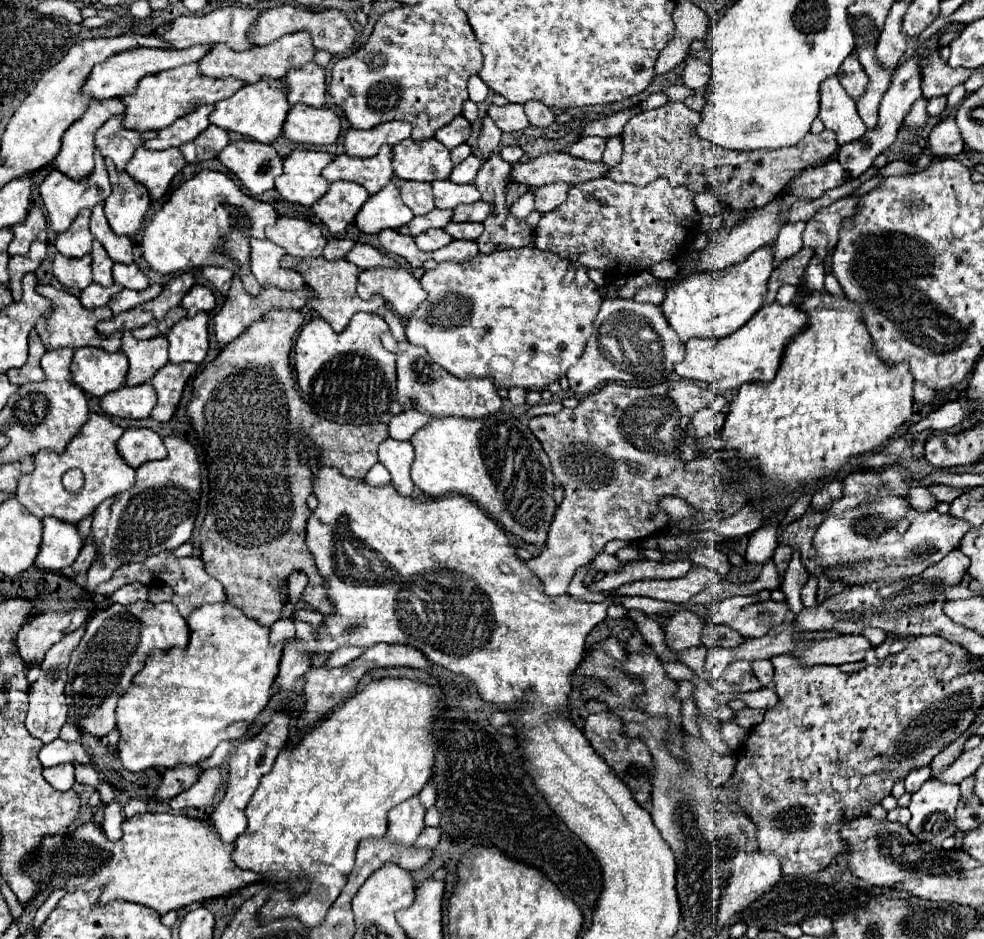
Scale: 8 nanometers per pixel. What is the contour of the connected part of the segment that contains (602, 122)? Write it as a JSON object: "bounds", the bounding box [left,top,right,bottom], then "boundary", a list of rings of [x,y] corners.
{"bounds":[582,106,642,138],"boundary":[[[632,106],[632,108],[626,108],[626,110],[620,110],[616,114],[610,114],[606,118],[600,118],[596,122],[590,122],[582,128],[582,136],[602,136],[602,138],[610,138],[610,136],[618,136],[622,134],[622,128],[624,124],[634,116],[634,114],[640,114],[642,108],[638,106]]]}

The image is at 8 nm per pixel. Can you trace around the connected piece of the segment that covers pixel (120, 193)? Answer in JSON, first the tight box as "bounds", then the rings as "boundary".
{"bounds":[104,158,150,236],"boundary":[[[108,158],[106,168],[112,184],[112,194],[106,198],[104,206],[108,224],[118,236],[134,236],[140,230],[150,206],[148,192],[144,184],[136,182],[132,176],[128,176],[128,172],[116,170],[112,160]]]}

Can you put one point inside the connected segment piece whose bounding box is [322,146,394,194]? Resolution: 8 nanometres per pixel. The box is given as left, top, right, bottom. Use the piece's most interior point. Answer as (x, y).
(374, 173)

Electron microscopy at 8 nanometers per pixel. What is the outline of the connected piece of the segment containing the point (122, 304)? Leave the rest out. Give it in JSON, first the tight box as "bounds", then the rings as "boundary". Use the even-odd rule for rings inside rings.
{"bounds":[108,284,162,314],"boundary":[[[150,284],[148,290],[144,290],[144,292],[136,292],[136,290],[126,290],[126,288],[124,288],[122,292],[118,292],[118,294],[110,300],[108,306],[112,308],[114,314],[118,314],[118,312],[132,310],[132,308],[136,308],[136,306],[140,306],[140,304],[156,298],[160,292],[162,292],[162,286],[160,286],[160,284]]]}

